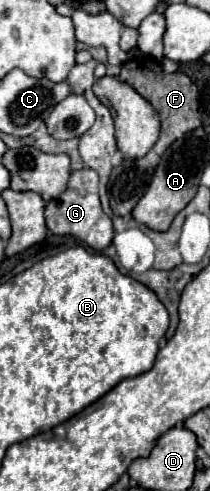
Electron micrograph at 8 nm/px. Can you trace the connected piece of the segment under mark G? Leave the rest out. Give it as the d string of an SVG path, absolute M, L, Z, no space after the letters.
M93 169L73 171L65 193L61 193L61 197L55 197L45 205L45 223L47 223L47 229L55 235L73 235L75 239L85 241L95 251L103 251L113 239L113 225L111 225L111 219L101 209L97 183L99 183L99 177Z

